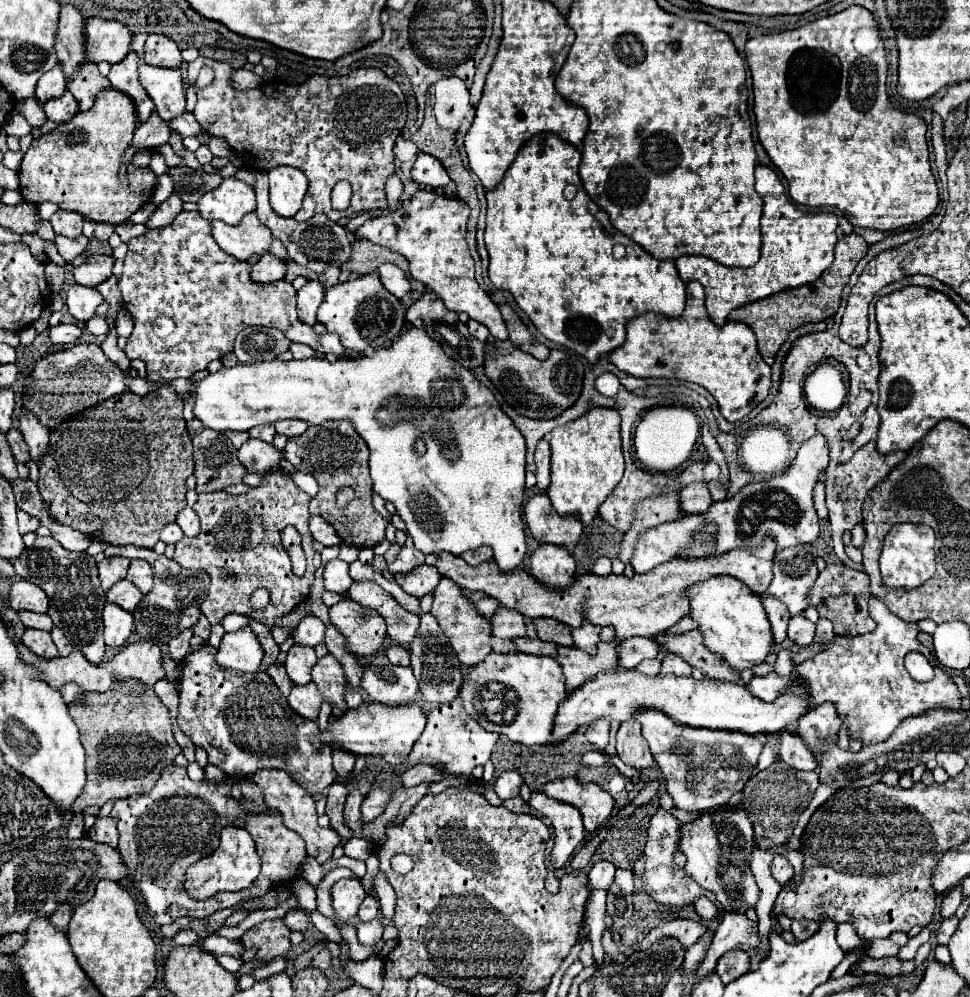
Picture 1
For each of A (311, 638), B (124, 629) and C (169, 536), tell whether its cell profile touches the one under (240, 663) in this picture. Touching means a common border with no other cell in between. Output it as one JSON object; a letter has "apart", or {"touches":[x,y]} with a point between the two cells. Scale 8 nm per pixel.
{"A":"apart","B":"apart","C":"apart"}

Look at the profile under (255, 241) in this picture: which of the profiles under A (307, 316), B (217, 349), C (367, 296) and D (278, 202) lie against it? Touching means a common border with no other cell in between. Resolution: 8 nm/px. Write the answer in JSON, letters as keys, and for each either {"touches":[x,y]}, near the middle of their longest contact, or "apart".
{"A":"apart","B":{"touches":[220,246]},"C":"apart","D":"apart"}

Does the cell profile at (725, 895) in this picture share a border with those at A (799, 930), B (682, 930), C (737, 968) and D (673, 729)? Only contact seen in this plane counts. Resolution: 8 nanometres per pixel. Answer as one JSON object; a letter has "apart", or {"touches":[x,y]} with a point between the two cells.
{"A":"apart","B":"apart","C":"apart","D":{"touches":[713,809]}}

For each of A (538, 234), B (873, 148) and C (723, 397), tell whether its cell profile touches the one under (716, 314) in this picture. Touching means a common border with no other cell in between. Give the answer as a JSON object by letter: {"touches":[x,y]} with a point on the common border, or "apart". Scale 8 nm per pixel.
{"A":{"touches":[678,272]},"B":{"touches":[789,197]},"C":{"touches":[704,304]}}

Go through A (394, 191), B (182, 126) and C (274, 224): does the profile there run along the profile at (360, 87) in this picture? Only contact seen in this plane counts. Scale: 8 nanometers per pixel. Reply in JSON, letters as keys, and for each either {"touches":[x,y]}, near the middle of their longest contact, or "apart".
{"A":{"touches":[385,191]},"B":{"touches":[197,121]},"C":{"touches":[313,216]}}

